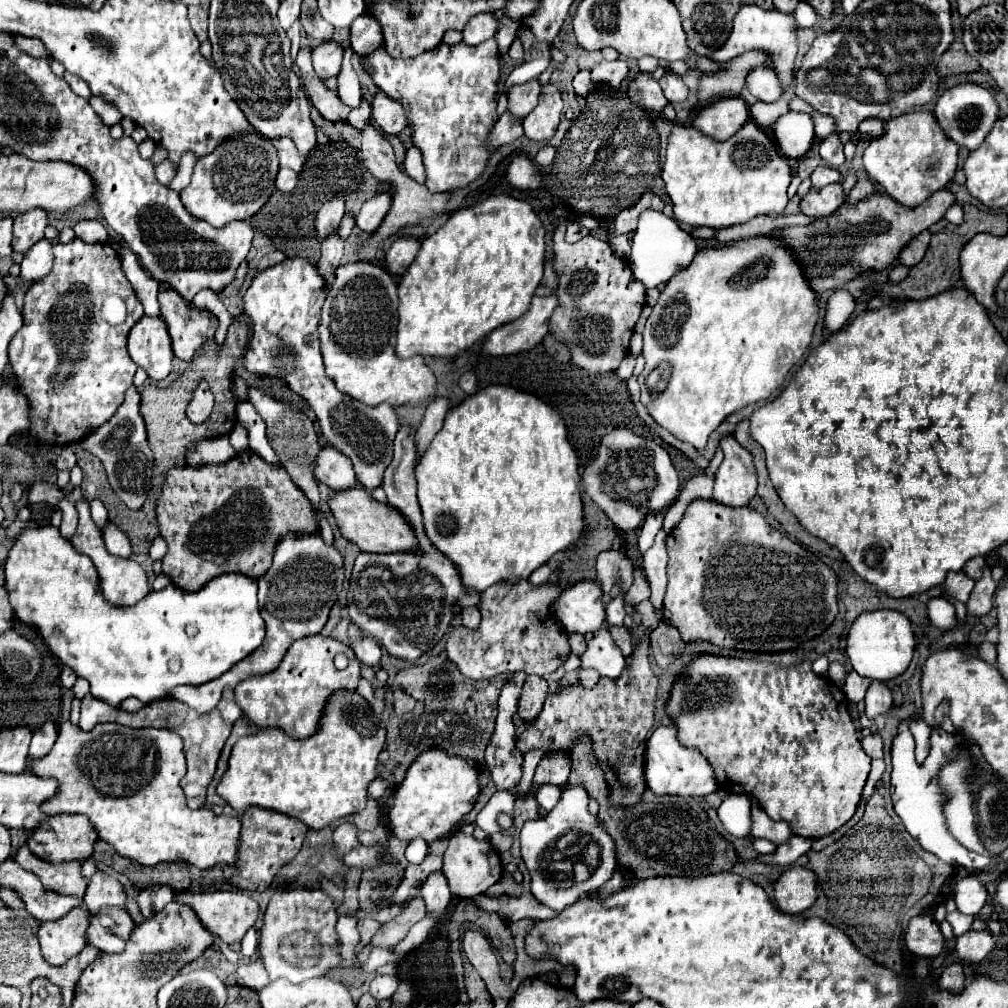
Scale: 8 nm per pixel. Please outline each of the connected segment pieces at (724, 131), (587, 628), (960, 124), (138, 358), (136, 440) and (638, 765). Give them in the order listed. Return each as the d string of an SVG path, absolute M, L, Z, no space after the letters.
M733 96L701 108L699 116L695 116L693 120L693 126L701 130L705 136L723 142L731 138L747 120L749 120L749 108L745 100Z
M581 580L561 592L553 612L565 634L593 634L605 622L603 590L593 580Z
M959 84L955 88L945 90L937 104L935 104L935 120L941 126L941 130L945 132L947 138L951 138L955 144L959 144L961 148L967 150L975 150L981 140L989 134L991 126L995 124L997 116L999 116L999 106L993 98L993 94L989 90L985 90L979 84Z
M143 316L129 332L127 348L131 360L141 366L149 378L163 380L171 372L171 338L159 316Z
M131 386L125 394L125 402L115 412L115 416L101 428L93 430L87 438L83 438L83 442L79 442L81 450L97 456L103 462L111 488L131 510L139 510L147 500L147 494L151 490L151 468L153 468L153 454L145 438L145 422L139 414L139 400L141 396L137 388Z
M645 636L633 650L629 664L621 678L609 680L601 678L591 690L581 684L567 686L561 694L549 692L541 714L535 724L525 728L517 740L517 748L525 754L533 748L549 752L569 752L575 744L577 730L585 730L593 738L593 754L605 772L605 780L611 792L613 804L631 806L643 798L643 760L645 760L645 740L653 728L653 712L657 700L657 678L649 666L647 658L649 636Z

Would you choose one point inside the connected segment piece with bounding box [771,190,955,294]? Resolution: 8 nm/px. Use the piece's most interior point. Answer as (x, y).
(869, 235)

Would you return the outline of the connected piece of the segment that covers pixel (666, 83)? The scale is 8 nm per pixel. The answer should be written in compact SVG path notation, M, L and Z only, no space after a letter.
M665 74L659 84L661 84L661 88L663 88L665 98L667 98L671 104L673 104L673 102L683 102L683 100L687 98L687 86L685 86L685 82L683 82L679 76L675 76L675 74Z

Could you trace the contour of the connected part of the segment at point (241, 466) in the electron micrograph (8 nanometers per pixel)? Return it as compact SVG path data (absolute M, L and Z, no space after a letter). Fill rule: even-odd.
M245 450L241 454L235 456L237 462L223 462L223 464L205 464L205 466L185 466L185 468L173 468L165 474L165 482L163 482L163 488L155 500L155 518L157 518L157 526L159 526L159 534L165 538L169 550L167 554L163 556L163 572L173 580L173 584L177 584L179 588L187 590L187 592L197 592L199 588L203 588L209 580L221 576L221 574L227 574L227 572L239 572L239 574L245 574L249 578L261 578L269 566L271 566L271 558L273 558L273 548L275 544L289 532L311 532L315 528L319 528L319 516L317 512L313 510L311 502L307 500L307 496L291 482L289 474L285 472L285 468L275 468L275 466L269 466L265 460L261 460L261 456L257 456L255 452L251 450Z

